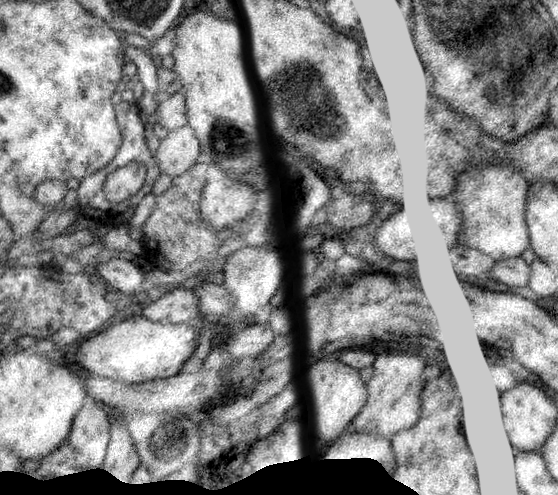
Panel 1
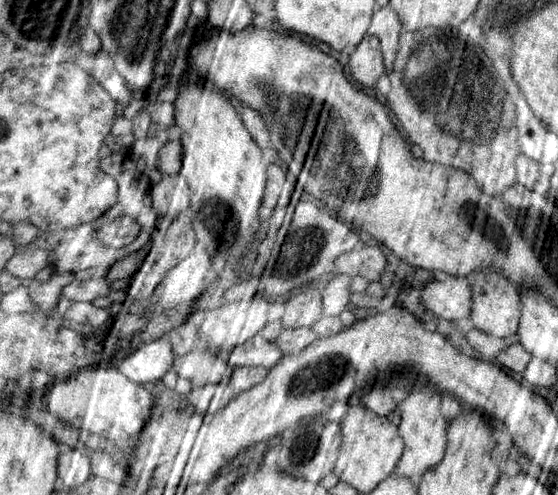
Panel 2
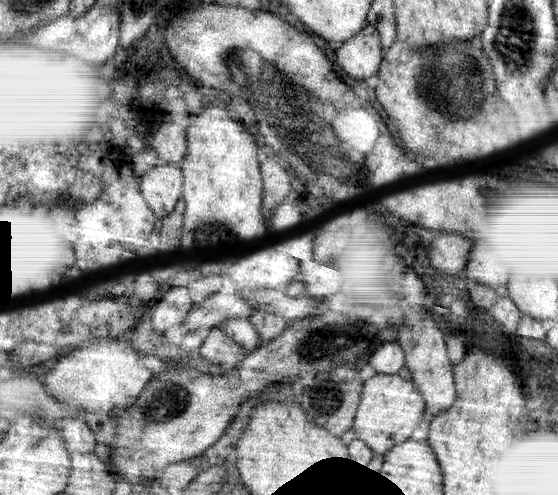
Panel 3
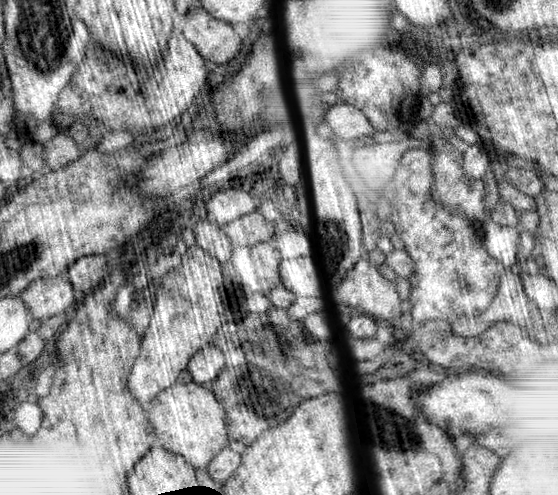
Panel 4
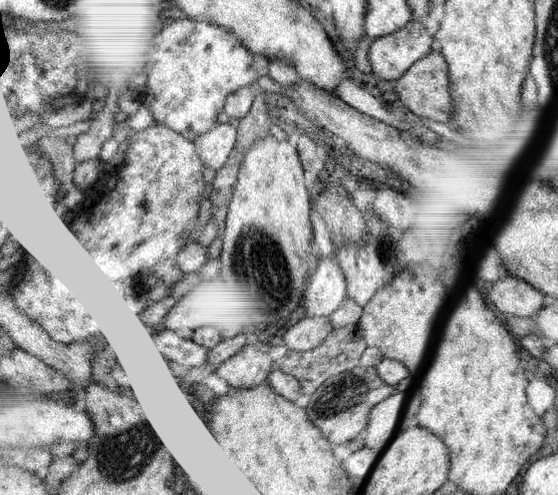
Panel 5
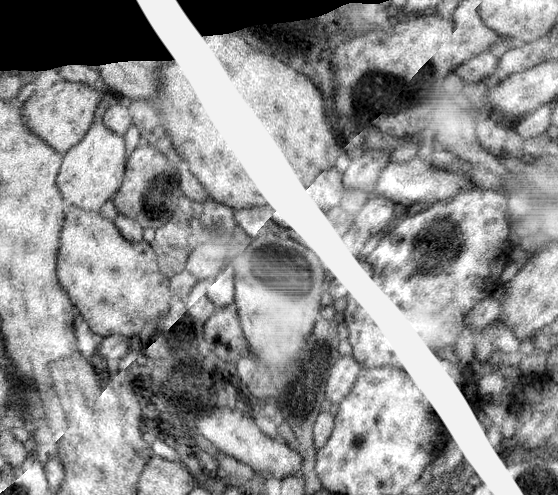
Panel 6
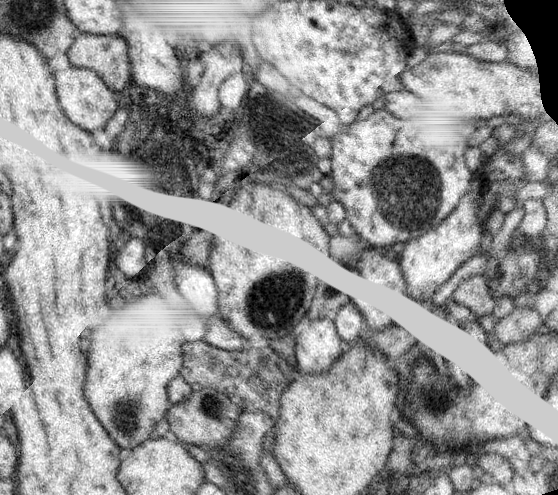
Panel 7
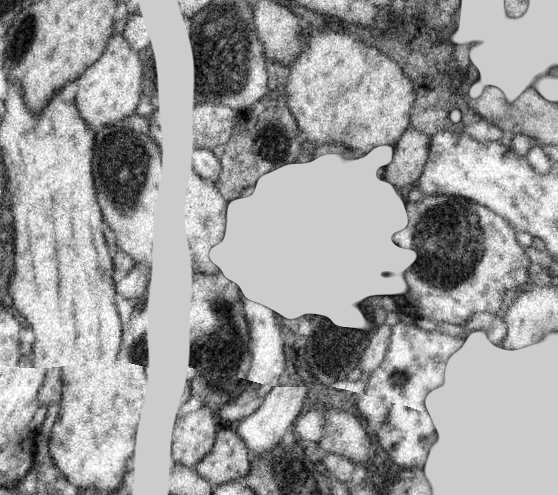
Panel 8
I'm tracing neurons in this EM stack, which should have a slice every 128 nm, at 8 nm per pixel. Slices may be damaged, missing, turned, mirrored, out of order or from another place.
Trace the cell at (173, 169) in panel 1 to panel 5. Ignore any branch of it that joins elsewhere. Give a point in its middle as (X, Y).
(216, 147)

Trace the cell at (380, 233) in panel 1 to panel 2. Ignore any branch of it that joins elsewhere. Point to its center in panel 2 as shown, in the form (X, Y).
(452, 300)

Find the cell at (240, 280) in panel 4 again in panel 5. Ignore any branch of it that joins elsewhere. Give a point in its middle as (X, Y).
(363, 272)

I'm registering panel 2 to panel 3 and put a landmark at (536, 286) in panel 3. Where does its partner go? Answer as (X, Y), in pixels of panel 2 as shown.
(553, 340)

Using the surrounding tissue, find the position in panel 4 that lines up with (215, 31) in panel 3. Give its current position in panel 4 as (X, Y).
(306, 28)

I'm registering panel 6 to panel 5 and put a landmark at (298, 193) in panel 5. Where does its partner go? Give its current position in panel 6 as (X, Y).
(254, 336)

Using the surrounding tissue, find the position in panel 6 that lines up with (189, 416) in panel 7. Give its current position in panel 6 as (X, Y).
(130, 208)

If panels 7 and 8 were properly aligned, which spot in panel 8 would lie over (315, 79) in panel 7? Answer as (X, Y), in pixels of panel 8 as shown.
(397, 376)

